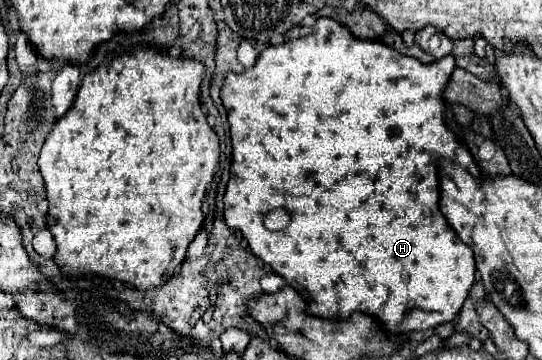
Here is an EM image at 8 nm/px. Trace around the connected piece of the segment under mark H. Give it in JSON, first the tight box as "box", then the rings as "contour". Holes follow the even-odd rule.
{"box":[222,17,482,335],"contour":[[[320,17],[314,27],[294,27],[284,35],[284,41],[278,45],[266,47],[256,65],[242,73],[228,73],[222,87],[222,101],[228,111],[230,135],[232,135],[232,171],[224,195],[224,221],[230,229],[242,231],[248,241],[248,247],[256,257],[268,263],[280,277],[288,281],[308,303],[308,313],[320,317],[320,313],[344,313],[348,319],[354,311],[364,311],[372,315],[388,327],[388,333],[402,335],[410,331],[426,331],[430,327],[452,321],[468,291],[476,279],[476,261],[472,249],[468,245],[456,245],[458,235],[446,221],[446,217],[438,209],[440,197],[440,179],[438,179],[438,161],[456,161],[466,171],[474,175],[474,179],[482,181],[482,171],[478,169],[470,149],[466,147],[462,127],[457,123],[451,110],[450,103],[443,99],[442,93],[448,79],[454,71],[454,57],[448,55],[438,59],[436,63],[420,63],[414,57],[400,55],[396,49],[380,43],[376,39],[358,39],[352,31],[330,17]],[[284,207],[292,215],[290,225],[284,231],[268,231],[264,227],[264,215],[272,209]]]}

